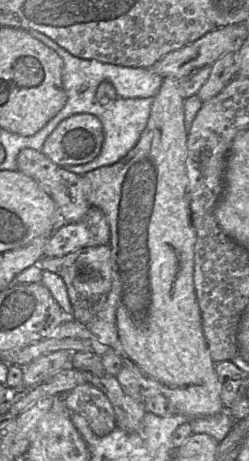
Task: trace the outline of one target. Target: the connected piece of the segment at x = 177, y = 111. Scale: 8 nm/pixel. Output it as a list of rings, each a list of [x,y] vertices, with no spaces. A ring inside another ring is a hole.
[[[165,77],[161,87],[153,97],[151,112],[147,125],[138,142],[130,152],[113,165],[103,166],[84,174],[88,182],[88,201],[105,214],[110,227],[110,248],[112,266],[112,288],[108,298],[96,319],[86,327],[101,343],[110,347],[121,358],[145,392],[159,392],[169,399],[177,412],[191,419],[215,415],[224,411],[221,401],[221,384],[219,382],[215,363],[213,362],[206,339],[203,334],[201,311],[194,285],[194,251],[196,244],[196,230],[192,224],[188,199],[188,176],[186,171],[188,132],[185,126],[184,98],[180,94],[179,81],[172,77]]]

